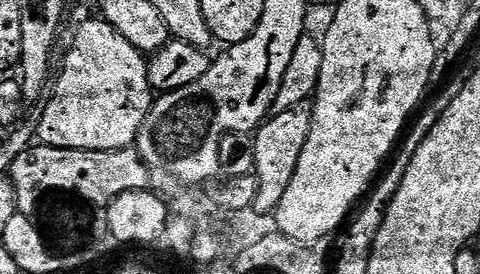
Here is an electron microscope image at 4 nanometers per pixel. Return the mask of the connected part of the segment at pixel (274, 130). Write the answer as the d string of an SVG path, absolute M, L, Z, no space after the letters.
M306 102L291 110L273 112L252 137L251 143L255 154L253 170L259 182L259 194L253 203L256 211L273 214L283 202L283 194L287 194L287 186L291 186L291 178L295 178L299 154L303 154L303 146L307 146L307 134L311 134L313 107L312 103Z

